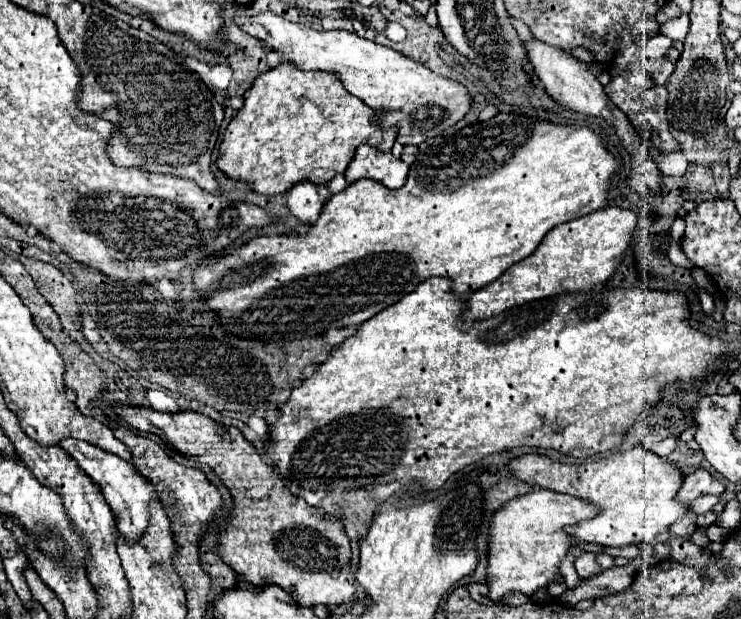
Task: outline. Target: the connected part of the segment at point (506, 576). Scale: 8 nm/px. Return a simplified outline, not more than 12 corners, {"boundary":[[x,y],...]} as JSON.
{"boundary":[[540,488],[488,528],[488,598],[530,596],[560,578],[562,526],[596,514]]}

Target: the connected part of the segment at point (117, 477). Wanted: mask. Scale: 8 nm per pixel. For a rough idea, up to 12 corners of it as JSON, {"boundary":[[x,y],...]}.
{"boundary":[[74,438],[60,446],[136,540],[158,494],[132,464]]}

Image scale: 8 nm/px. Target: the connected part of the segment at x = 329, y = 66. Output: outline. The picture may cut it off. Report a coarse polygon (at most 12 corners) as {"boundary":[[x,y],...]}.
{"boundary":[[274,12],[234,16],[292,66],[336,74],[418,146],[462,120],[470,96],[348,30]]}

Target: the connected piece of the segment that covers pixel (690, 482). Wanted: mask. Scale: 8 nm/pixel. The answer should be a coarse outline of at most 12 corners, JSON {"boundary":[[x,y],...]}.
{"boundary":[[706,470],[684,476],[676,494],[682,504],[702,494],[724,492],[722,482],[714,482]]}

